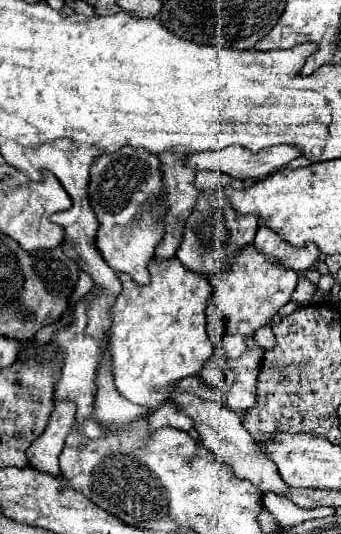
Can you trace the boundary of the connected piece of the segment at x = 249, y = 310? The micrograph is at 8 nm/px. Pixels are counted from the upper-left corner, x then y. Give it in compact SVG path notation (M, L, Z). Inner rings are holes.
M254 245L240 249L236 261L232 261L232 265L224 269L224 273L216 273L210 279L218 307L224 309L224 315L228 317L224 335L228 357L240 357L246 351L244 335L254 335L256 329L266 325L278 313L278 309L290 301L296 281L298 273L294 269L280 269L280 265L272 261L272 257L264 257L264 253L256 251Z

